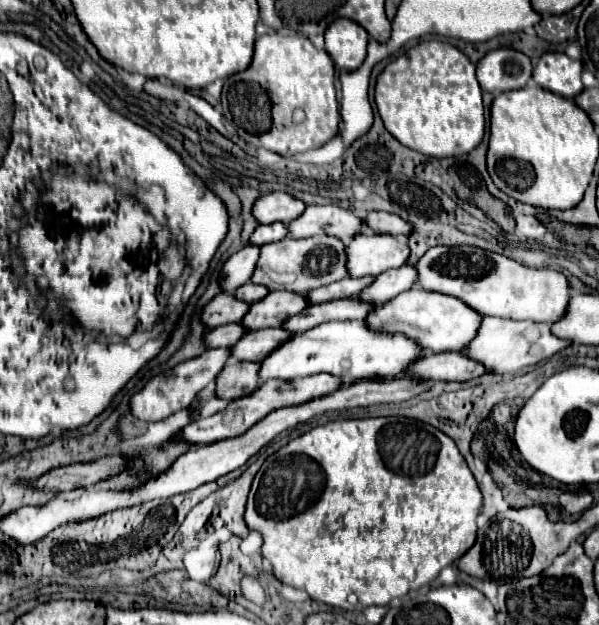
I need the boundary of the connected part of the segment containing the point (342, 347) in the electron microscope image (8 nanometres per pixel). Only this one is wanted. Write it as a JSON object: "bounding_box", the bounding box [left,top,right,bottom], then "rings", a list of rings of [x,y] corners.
{"bounding_box":[259,320,425,380],"rings":[[[343,320],[343,322],[327,322],[323,326],[315,326],[307,332],[295,334],[283,346],[279,346],[273,354],[269,354],[261,362],[259,378],[271,380],[293,380],[311,374],[333,374],[339,378],[369,378],[369,380],[387,380],[399,378],[417,362],[417,358],[425,358],[423,346],[411,342],[405,334],[379,334],[379,330],[371,330],[365,322],[359,320]]]}

